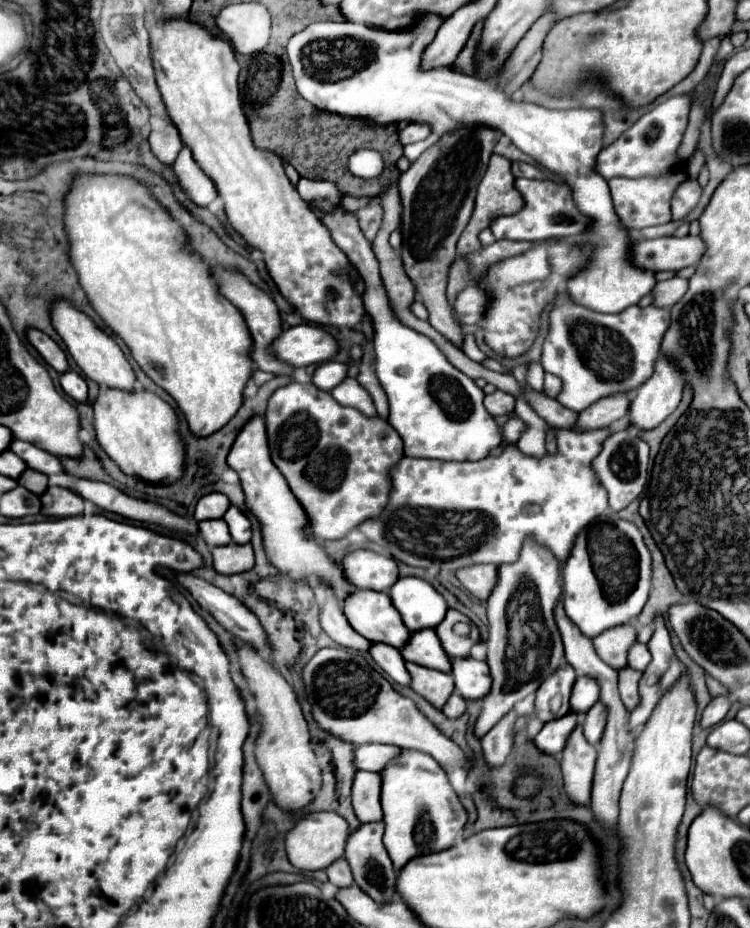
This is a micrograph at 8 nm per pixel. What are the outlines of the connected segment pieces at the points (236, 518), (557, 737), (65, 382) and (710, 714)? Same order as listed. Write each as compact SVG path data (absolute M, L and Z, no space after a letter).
M230 507L224 515L224 521L228 523L230 527L230 535L232 535L232 541L236 545L244 545L244 543L250 543L250 521L248 517L238 509L238 507Z
M564 715L562 719L550 721L542 727L542 731L534 737L534 745L538 747L538 751L546 753L546 755L556 755L564 749L564 743L568 739L568 735L572 733L572 727L576 725L578 715Z
M66 371L62 377L60 377L60 385L64 389L64 393L68 397L72 397L74 401L78 403L86 403L88 401L88 387L86 387L86 381L76 375L74 371Z
M714 697L700 717L700 723L698 723L700 729L708 729L708 727L720 723L724 719L724 715L728 713L728 709L730 709L730 699L728 697Z

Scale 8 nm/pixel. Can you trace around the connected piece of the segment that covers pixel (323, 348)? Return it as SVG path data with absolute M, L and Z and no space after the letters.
M302 323L284 331L276 343L272 343L272 353L290 363L292 367L308 367L312 363L326 363L334 359L340 345L326 329L314 323Z

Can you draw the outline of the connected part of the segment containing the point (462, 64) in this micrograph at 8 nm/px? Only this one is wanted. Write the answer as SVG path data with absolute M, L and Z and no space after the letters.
M482 21L476 23L466 47L462 49L462 53L458 55L458 59L454 61L454 69L466 73L466 75L474 75L474 67L472 67L472 57L474 57L474 51L476 51L476 45L478 45L478 39L480 39L480 29L482 29Z

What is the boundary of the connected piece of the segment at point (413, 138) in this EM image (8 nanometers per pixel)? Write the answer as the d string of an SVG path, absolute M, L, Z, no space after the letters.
M408 123L402 133L400 133L400 143L408 145L408 143L416 143L424 139L424 125L420 123Z

